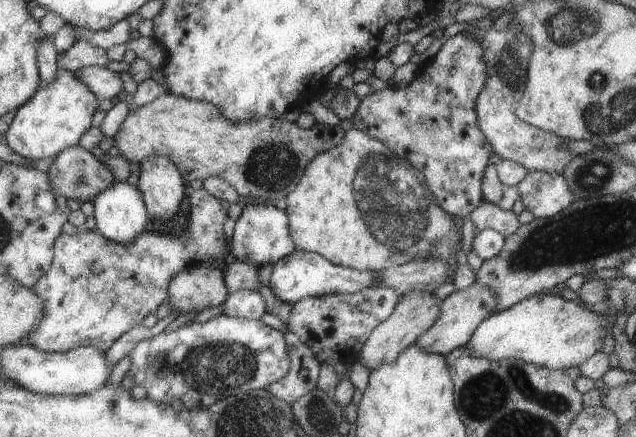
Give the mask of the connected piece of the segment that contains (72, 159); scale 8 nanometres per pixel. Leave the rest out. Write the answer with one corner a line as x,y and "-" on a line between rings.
79,145
65,148
48,169
55,195
72,198
80,204
115,183
113,174
90,151

